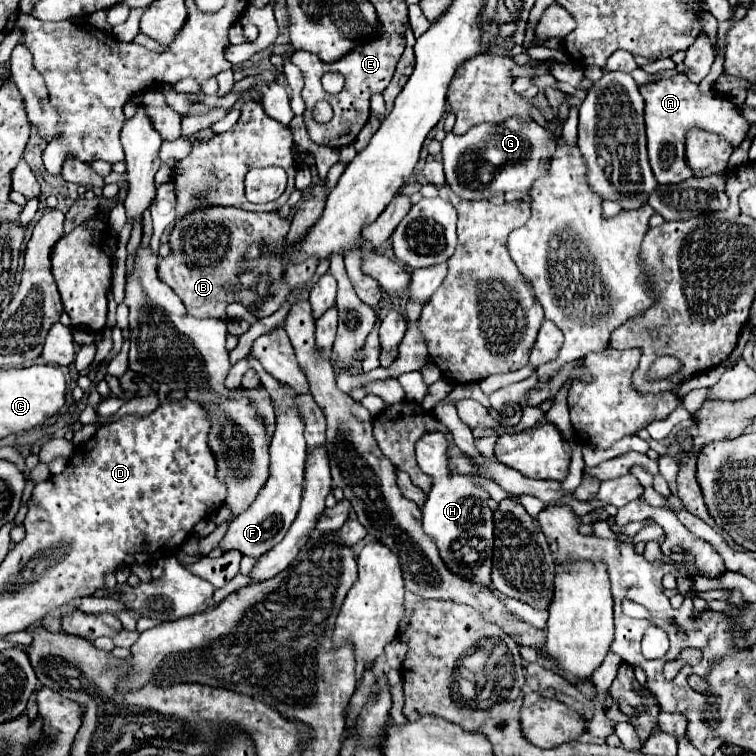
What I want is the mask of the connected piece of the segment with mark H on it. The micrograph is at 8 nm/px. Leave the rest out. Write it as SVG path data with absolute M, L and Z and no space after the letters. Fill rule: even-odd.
M434 431L426 433L422 441L416 443L416 459L424 473L434 479L432 491L428 493L428 501L422 509L424 515L424 531L436 541L438 551L450 571L470 579L482 581L490 585L490 569L492 569L492 547L494 547L494 517L492 509L486 505L484 497L490 497L486 489L474 483L472 475L460 475L450 469L448 457L448 439Z

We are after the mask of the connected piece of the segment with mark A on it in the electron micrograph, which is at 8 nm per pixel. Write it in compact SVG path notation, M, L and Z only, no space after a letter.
M676 73L668 79L660 79L658 83L640 85L638 89L644 97L648 159L656 181L662 185L678 183L688 177L694 177L692 169L686 167L686 159L684 159L684 141L686 141L684 137L688 129L700 127L710 133L724 135L732 147L738 147L750 129L740 109L728 97L716 97L714 93L702 95L698 87L684 77L684 73Z

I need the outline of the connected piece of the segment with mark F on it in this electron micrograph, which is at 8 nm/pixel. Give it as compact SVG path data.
M250 357L249 363L250 368L257 373L262 387L266 387L266 391L272 395L272 401L276 407L276 433L270 445L270 469L268 469L270 477L266 485L260 489L254 503L230 523L224 539L220 541L220 549L222 553L236 549L248 557L260 557L284 539L286 531L290 529L292 521L298 515L300 497L302 497L302 481L304 481L306 441L304 441L302 419L294 407L294 399L296 399L294 389L274 379L255 358Z

